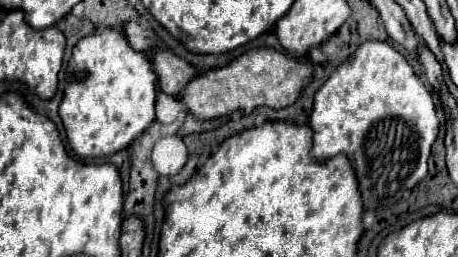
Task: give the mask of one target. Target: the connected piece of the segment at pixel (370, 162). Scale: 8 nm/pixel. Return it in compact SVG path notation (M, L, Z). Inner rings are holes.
M366 42L316 92L310 128L314 130L312 156L328 160L344 152L356 170L366 210L380 210L398 202L404 192L412 190L426 176L430 148L438 136L438 118L428 88L414 74L406 58L386 42Z

